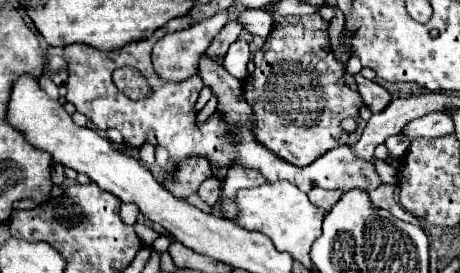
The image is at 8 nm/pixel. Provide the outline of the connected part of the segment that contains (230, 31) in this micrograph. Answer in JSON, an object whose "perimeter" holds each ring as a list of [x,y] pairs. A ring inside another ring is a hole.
{"perimeter":[[[236,21],[226,23],[226,25],[222,27],[222,31],[214,37],[214,41],[210,43],[210,47],[206,49],[208,57],[216,57],[216,61],[222,61],[222,57],[224,57],[226,51],[228,51],[228,47],[238,39],[240,31],[242,31],[240,23],[236,23]]]}

